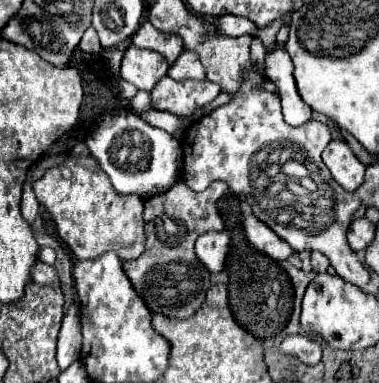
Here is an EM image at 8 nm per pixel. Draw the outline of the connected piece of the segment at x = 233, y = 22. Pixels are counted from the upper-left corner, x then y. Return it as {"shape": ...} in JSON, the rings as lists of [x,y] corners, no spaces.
{"shape":[[[221,17],[215,21],[219,25],[219,29],[231,37],[237,35],[255,35],[259,29],[255,29],[255,25],[251,25],[251,21],[245,21],[243,17]]]}

